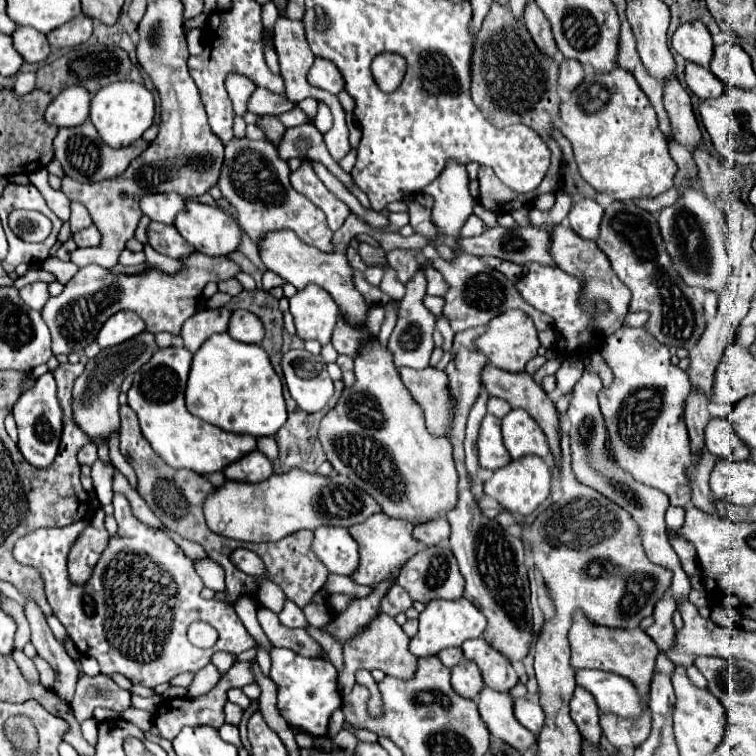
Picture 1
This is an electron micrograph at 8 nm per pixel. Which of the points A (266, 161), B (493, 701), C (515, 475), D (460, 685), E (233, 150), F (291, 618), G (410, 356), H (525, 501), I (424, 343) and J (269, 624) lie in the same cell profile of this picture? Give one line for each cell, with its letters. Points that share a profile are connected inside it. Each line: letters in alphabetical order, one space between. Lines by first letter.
A E
B
C H
D
F
G I
J

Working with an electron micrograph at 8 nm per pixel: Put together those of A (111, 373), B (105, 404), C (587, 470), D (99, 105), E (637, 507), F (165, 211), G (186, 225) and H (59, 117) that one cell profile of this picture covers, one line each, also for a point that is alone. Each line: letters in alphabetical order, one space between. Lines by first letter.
A B
C E
D
F
G
H

